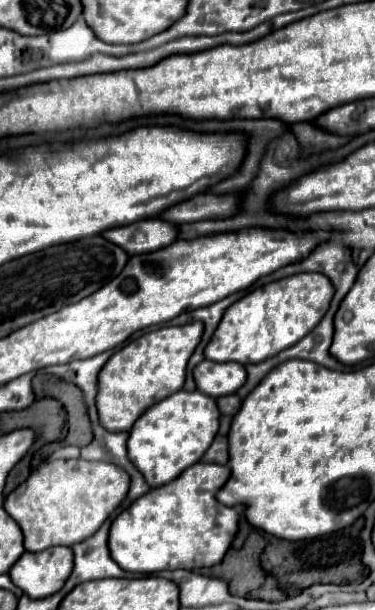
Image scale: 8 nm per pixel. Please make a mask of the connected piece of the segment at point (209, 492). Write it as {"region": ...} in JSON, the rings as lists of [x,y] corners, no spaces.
{"region":[[[196,463],[188,467],[180,477],[170,481],[168,485],[150,489],[146,495],[136,499],[130,509],[122,511],[110,529],[110,555],[112,559],[124,569],[132,573],[156,573],[164,569],[202,569],[202,567],[214,567],[218,565],[228,549],[232,547],[232,541],[238,533],[238,521],[244,513],[244,507],[226,507],[216,501],[216,493],[230,477],[228,465],[218,467],[214,463]]]}

